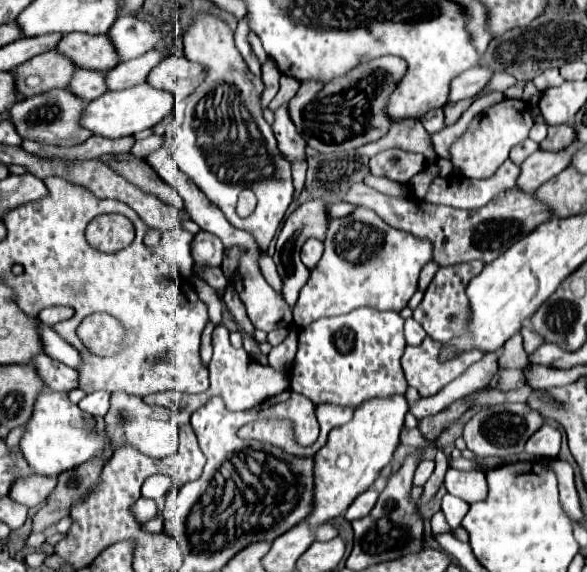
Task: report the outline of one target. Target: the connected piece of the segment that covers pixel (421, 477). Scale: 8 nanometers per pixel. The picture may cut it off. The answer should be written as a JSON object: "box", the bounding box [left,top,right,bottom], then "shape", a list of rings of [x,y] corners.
{"box":[415,459,435,485],"shape":[[[423,459],[423,461],[417,465],[417,469],[415,469],[415,485],[425,485],[427,479],[431,477],[433,469],[435,469],[435,461]]]}

